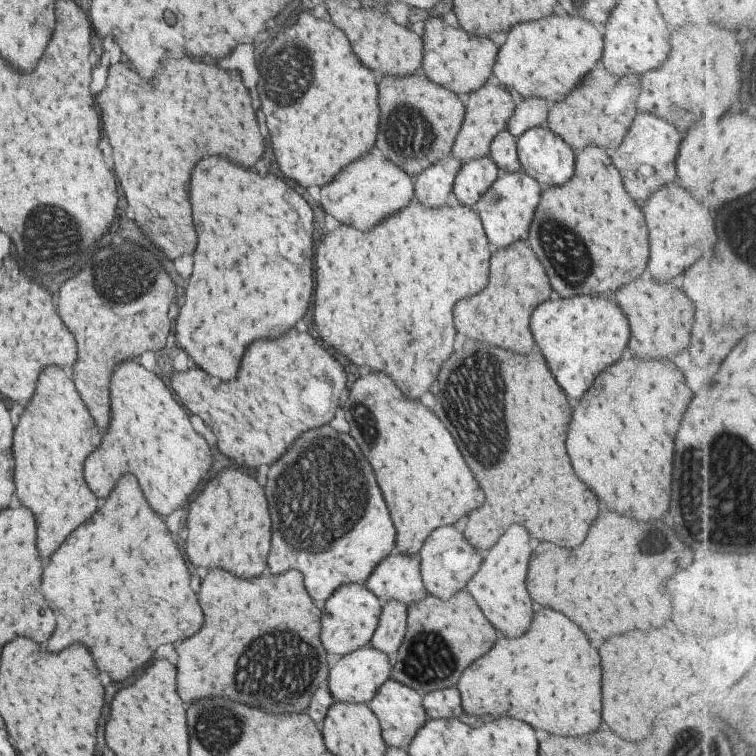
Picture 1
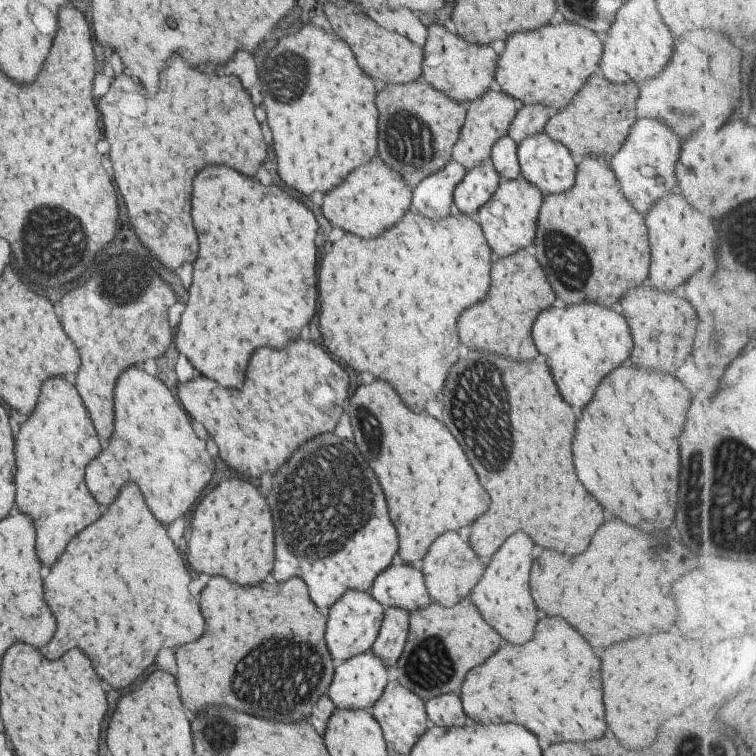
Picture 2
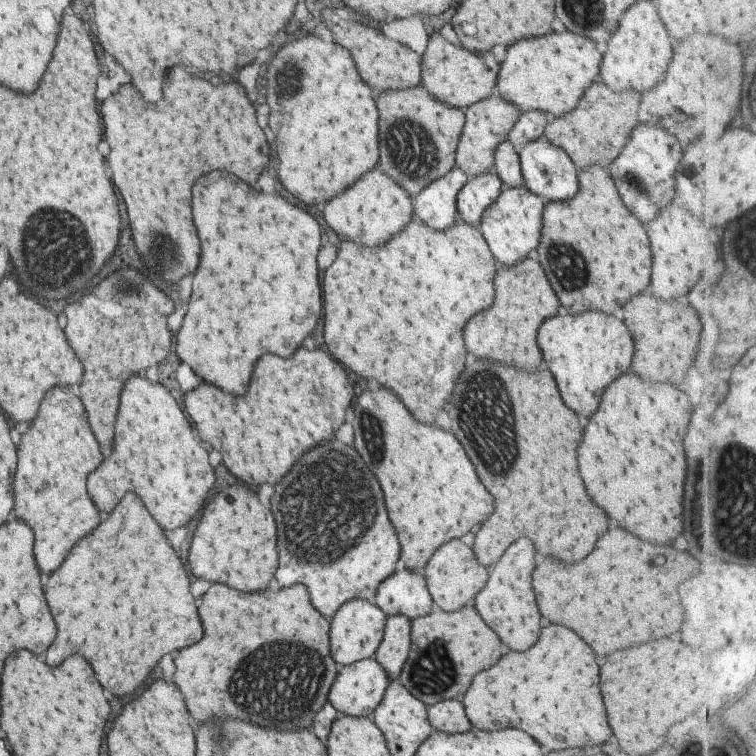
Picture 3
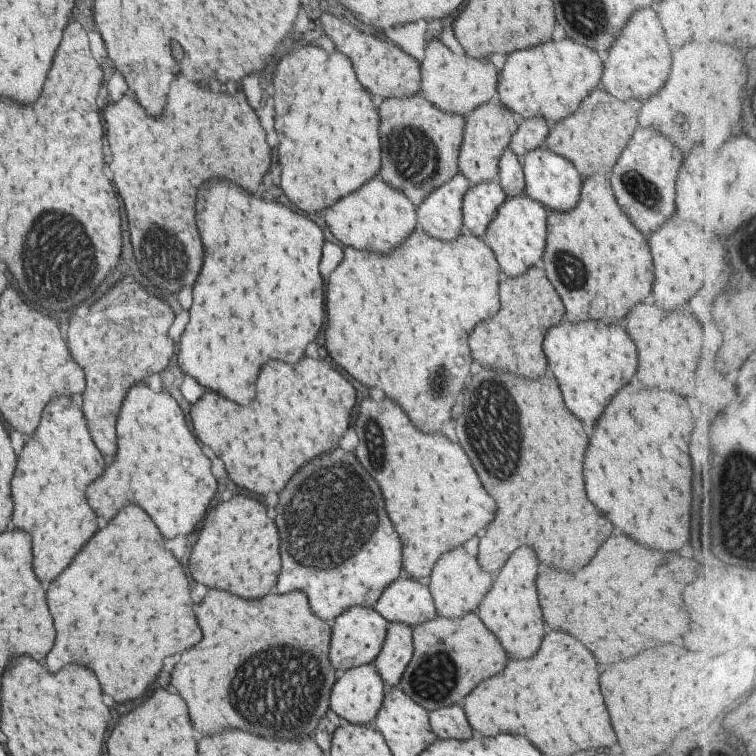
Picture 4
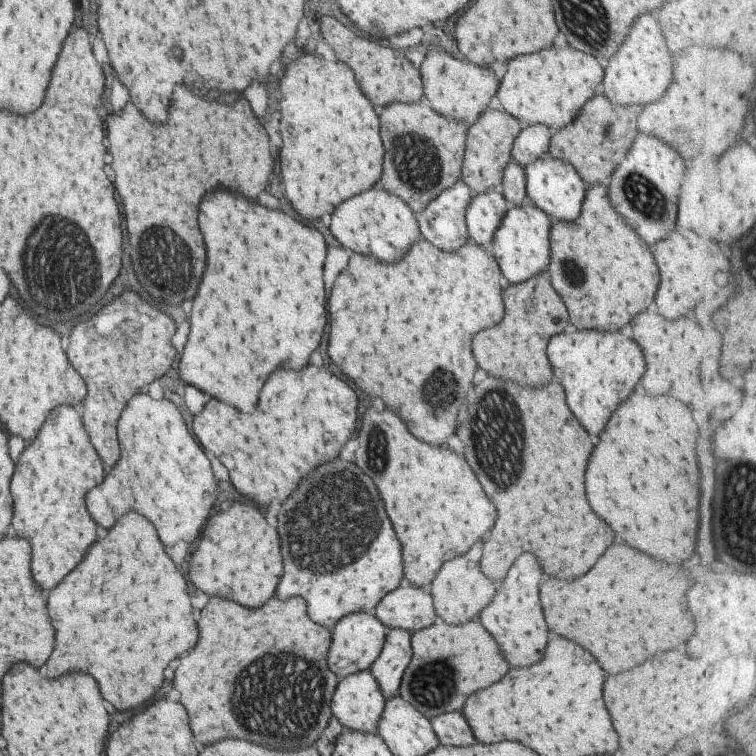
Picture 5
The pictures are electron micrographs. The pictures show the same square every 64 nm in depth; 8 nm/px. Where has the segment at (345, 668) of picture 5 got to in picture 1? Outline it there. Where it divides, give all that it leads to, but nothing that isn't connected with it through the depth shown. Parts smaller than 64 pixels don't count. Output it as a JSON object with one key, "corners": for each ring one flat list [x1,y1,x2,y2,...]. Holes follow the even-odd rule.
{"corners":[[348,583,338,586,325,601,320,616,320,641,327,654,342,656,369,645,378,625,381,604,363,585]]}

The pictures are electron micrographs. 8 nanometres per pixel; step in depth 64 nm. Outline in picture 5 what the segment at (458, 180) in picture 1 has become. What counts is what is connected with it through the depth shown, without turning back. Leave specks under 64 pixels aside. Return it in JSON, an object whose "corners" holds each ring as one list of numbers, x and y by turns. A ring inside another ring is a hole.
{"corners":[[500,189,472,196,464,214,469,238,489,251,494,230,497,230,508,209]]}

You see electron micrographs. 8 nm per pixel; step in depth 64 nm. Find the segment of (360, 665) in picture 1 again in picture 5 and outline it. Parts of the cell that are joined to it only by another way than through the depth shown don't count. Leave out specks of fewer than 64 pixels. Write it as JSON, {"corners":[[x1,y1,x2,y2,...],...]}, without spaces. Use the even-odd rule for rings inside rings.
{"corners":[[368,670,361,671,336,684,330,700,330,713,344,729,375,734,385,701]]}

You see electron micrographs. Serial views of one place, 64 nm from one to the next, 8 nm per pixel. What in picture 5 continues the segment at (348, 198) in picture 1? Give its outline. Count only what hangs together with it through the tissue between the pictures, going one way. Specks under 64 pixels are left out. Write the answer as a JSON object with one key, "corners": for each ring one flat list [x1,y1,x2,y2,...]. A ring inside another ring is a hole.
{"corners":[[375,184,371,190,345,200,337,210,333,210,329,218,329,234,347,250,355,250,355,254,373,256,377,262,391,264,405,256,409,246,413,246,419,238,416,215,399,200,399,197,387,194]]}

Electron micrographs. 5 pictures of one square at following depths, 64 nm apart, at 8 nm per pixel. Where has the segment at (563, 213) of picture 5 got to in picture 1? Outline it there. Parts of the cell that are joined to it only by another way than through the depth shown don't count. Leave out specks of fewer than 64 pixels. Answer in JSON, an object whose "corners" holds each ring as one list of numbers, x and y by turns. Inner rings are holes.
{"corners":[[545,126,533,127,516,138,516,155,521,170,534,178,541,190,551,186,561,186,572,177,574,157,572,150]]}

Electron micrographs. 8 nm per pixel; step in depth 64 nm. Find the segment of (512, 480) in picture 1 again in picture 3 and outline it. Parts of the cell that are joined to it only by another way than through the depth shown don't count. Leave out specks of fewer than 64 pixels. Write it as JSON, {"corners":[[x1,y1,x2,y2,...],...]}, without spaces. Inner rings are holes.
{"corners":[[469,354,465,374,461,374,453,388,445,410,451,430,469,456,481,484,487,486,493,482,495,510,479,526,475,536,473,552,477,562,481,566,495,564,517,538,529,538,539,554,561,562,575,564,583,560,593,550,595,540,607,530,607,518,585,494,577,470,581,426,577,416,561,402,551,374,547,370,525,374,493,362,475,360],[461,388,469,388,469,392,465,394],[517,432,523,432,525,446,507,446,509,438,515,440,519,436],[491,518,493,546,487,540]]}

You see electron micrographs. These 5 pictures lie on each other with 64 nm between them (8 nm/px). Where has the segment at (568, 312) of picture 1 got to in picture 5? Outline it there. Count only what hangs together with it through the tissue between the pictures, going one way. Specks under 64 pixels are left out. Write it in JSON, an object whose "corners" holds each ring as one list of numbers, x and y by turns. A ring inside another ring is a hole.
{"corners":[[569,327,548,340,546,355,553,374,565,392,569,410,593,436,601,434,613,410,633,392,635,384,645,372,645,362,639,346,619,332,581,332]]}

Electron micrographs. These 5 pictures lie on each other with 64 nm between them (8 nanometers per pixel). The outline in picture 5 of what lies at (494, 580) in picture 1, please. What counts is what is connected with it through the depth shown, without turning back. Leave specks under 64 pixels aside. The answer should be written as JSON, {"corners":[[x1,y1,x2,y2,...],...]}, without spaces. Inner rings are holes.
{"corners":[[521,554,517,562,509,568,509,574,503,578,503,588,495,592,493,602,481,610,481,626,491,634,497,642,503,660,517,668,517,666,531,666,543,658,545,642,547,642,547,628,541,614,541,604,537,598,541,582,541,568,531,554]]}

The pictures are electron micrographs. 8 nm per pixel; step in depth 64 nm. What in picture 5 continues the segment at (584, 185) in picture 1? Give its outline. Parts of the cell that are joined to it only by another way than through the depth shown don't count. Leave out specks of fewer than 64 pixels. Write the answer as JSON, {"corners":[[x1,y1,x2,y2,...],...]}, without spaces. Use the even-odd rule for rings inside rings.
{"corners":[[591,185,584,192,579,216,575,222,551,222,549,229,550,255,545,275,560,299,565,302,569,325,573,329,603,330,617,332,625,324,629,324,639,312,643,312,649,302,653,302,659,276,657,266,649,248,621,222,615,210,609,206,605,196,605,186]]}

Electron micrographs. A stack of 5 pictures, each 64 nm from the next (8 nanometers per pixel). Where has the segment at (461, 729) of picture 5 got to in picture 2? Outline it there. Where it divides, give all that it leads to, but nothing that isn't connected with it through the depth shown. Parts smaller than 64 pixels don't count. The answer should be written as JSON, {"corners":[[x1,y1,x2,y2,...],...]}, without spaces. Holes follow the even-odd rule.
{"corners":[[453,694,429,699,424,702,428,720,438,727,465,726,465,716,461,712,459,698]]}

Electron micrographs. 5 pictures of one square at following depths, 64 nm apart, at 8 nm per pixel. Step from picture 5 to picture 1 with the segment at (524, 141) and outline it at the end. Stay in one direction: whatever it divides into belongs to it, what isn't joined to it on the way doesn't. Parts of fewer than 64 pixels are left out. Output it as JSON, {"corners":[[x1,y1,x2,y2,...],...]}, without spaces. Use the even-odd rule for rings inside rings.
{"corners":[[535,97,519,99,506,122,505,130,511,136,517,138,526,130,545,126,547,115,547,104,545,104,544,100]]}

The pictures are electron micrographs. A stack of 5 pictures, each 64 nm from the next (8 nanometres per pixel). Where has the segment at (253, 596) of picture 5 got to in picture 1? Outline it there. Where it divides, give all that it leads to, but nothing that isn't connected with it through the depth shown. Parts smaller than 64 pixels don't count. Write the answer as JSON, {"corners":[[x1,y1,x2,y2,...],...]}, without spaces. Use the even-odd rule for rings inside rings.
{"corners":[[223,470,189,504,185,556,193,566,221,568,237,578,255,578,265,570,269,552,269,514,261,486,239,470]]}

